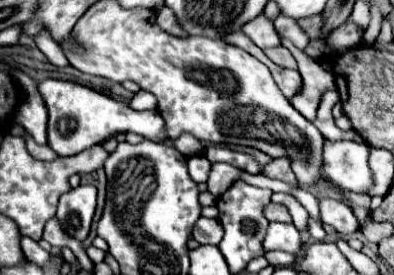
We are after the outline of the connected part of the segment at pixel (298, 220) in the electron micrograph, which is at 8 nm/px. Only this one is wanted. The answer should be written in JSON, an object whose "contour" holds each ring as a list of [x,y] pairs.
{"contour":[[[273,193],[271,201],[286,205],[292,215],[293,224],[300,233],[308,232],[309,214],[296,198],[287,193]]]}

